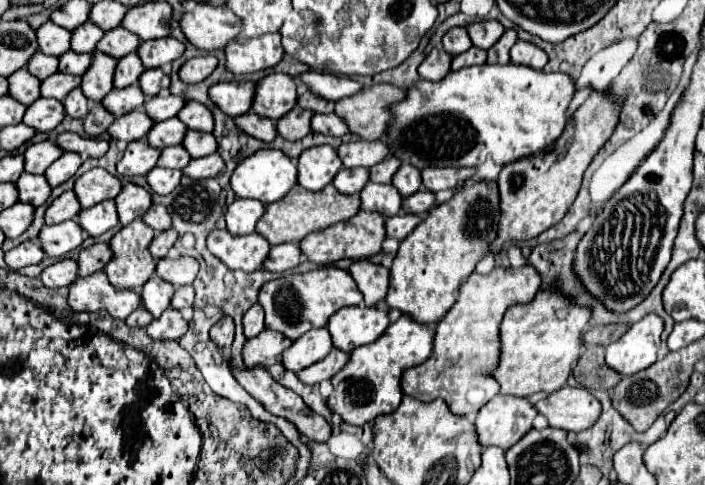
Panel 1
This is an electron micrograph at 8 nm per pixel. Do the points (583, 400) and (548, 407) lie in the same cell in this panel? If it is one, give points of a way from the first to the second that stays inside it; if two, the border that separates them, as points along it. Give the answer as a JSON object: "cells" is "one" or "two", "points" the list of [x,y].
{"cells":"one","points":[[565,409]]}

